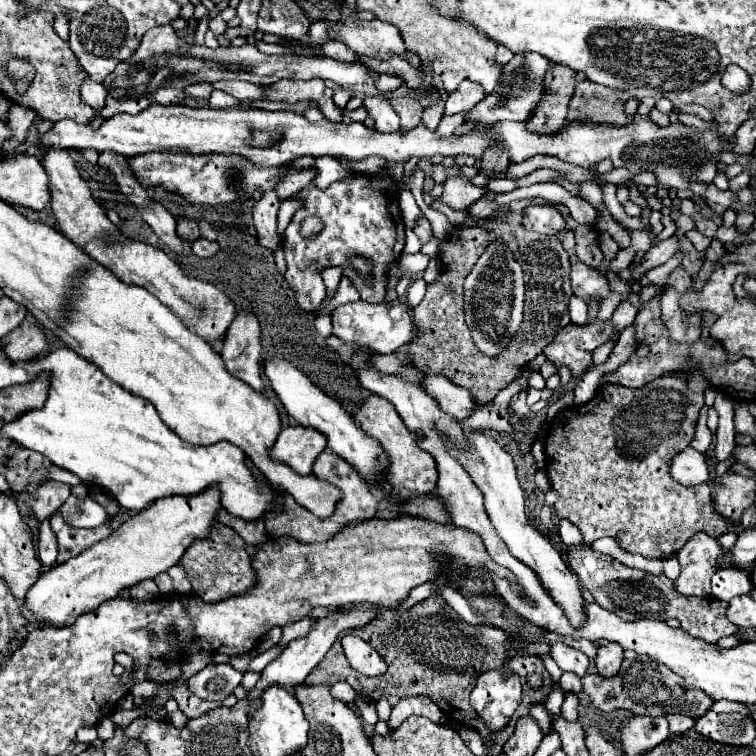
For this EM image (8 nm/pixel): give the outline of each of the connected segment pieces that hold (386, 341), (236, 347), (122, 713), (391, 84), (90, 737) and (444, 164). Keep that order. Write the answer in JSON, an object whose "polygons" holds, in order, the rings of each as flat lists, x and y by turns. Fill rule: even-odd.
{"polygons":[[[358,300,358,302,342,304,332,312,332,322,334,322,334,336,338,336,340,340,370,346,380,354,396,352,400,346,408,344,418,332,418,326,414,324,412,318,412,308,404,300,380,302,380,304]],[[237,312,223,341,220,355,226,370,258,392,264,392,260,376,260,324,252,314]],[[132,708,132,710,114,710,112,714,110,714,110,718,112,718,112,722,116,724,116,726,128,726,134,718,138,718,138,714,136,714,136,708]],[[381,74,375,85,380,94,391,93,404,83,403,80,389,80,389,75]],[[95,727,92,728,81,728,76,734,76,742,72,743,72,746,68,748,69,751,78,744,78,743,87,743,90,744,98,738,98,734]],[[444,158,440,164,436,164,434,166,434,180,436,180,436,184,438,182,444,182,446,178,448,178,448,168,454,164,454,158]]]}

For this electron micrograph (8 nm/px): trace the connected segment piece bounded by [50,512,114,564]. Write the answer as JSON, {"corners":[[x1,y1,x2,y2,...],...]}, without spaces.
{"corners":[[56,512,50,518,50,526,58,538,58,560,56,560,58,564,82,554,92,544,104,540,110,532,114,532,114,528,110,526,110,520,106,520,96,528,72,528,70,524,64,522,60,512]]}

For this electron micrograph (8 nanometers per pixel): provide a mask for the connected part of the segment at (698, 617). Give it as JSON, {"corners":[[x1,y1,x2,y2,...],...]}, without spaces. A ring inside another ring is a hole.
{"corners":[[588,544,572,546,568,552,568,564,570,564,572,572,580,578,582,586,590,590,594,600,602,608,616,612,624,620,678,618,682,624,682,630,686,630,692,636,698,636,706,642,718,642,720,638,732,636,738,630,738,626,726,618,728,602,714,600,714,596,706,596,706,598,690,596,690,598,686,598,674,590,672,580,668,580,666,576,648,576,642,570,628,568,622,562,614,560,612,556,592,550]]}

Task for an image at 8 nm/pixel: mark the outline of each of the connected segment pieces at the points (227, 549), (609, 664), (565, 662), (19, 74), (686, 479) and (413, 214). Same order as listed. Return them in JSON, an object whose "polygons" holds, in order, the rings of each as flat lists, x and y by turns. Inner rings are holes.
{"polygons":[[[222,522,212,526,206,540,196,540,186,550,180,564,186,568,194,592,206,602,226,600,226,596,242,596,246,588,254,588,254,566,250,554,246,552,246,542]],[[602,644,598,648,598,656,596,656,596,670,600,676,604,678,610,678,610,676,616,676,618,670,620,670,620,664,622,664,622,648,618,644]],[[554,642,550,646,550,656,554,658,554,662,562,668,562,670,570,670,578,676,584,676,588,666,590,666,590,660,584,652,576,650,576,648,570,648,566,646,564,642]],[[10,60,10,64,6,64,6,70,10,76,14,76,14,82,18,84,18,92,24,92,28,82,34,78,34,68,24,60]],[[694,448,682,450,672,460,672,478,684,486,696,486,706,482,706,456]],[[400,194,398,196,398,204,400,204,400,212,402,212,402,218,404,218,404,224,408,228,414,228,414,222,420,218,420,208,414,200,412,194]]]}

